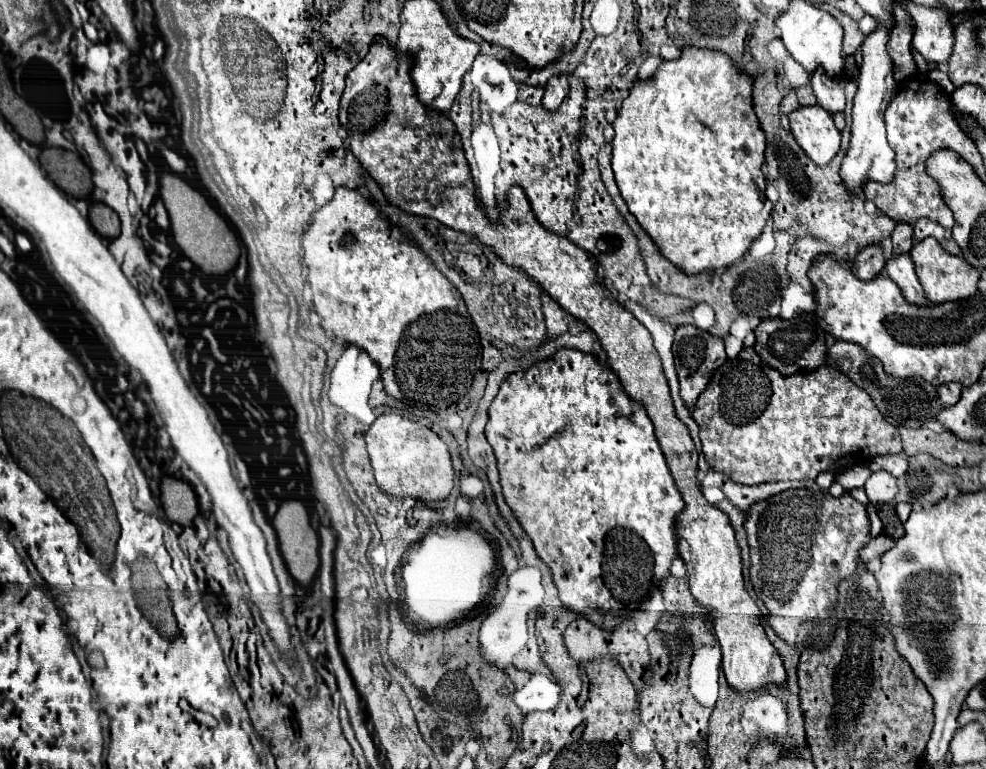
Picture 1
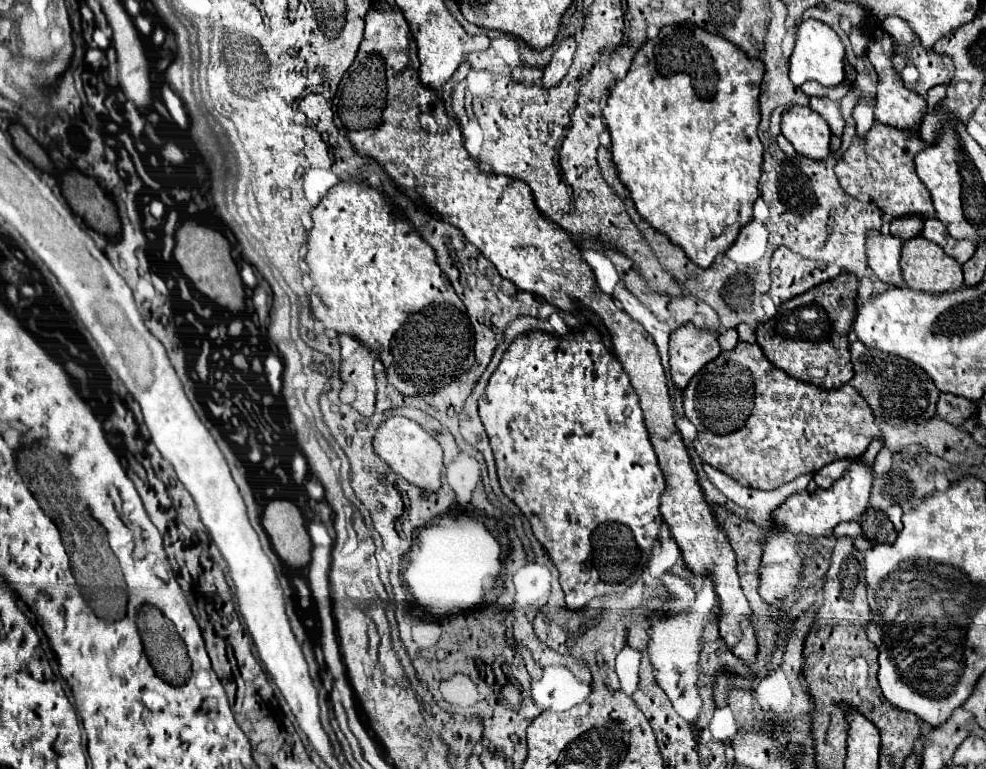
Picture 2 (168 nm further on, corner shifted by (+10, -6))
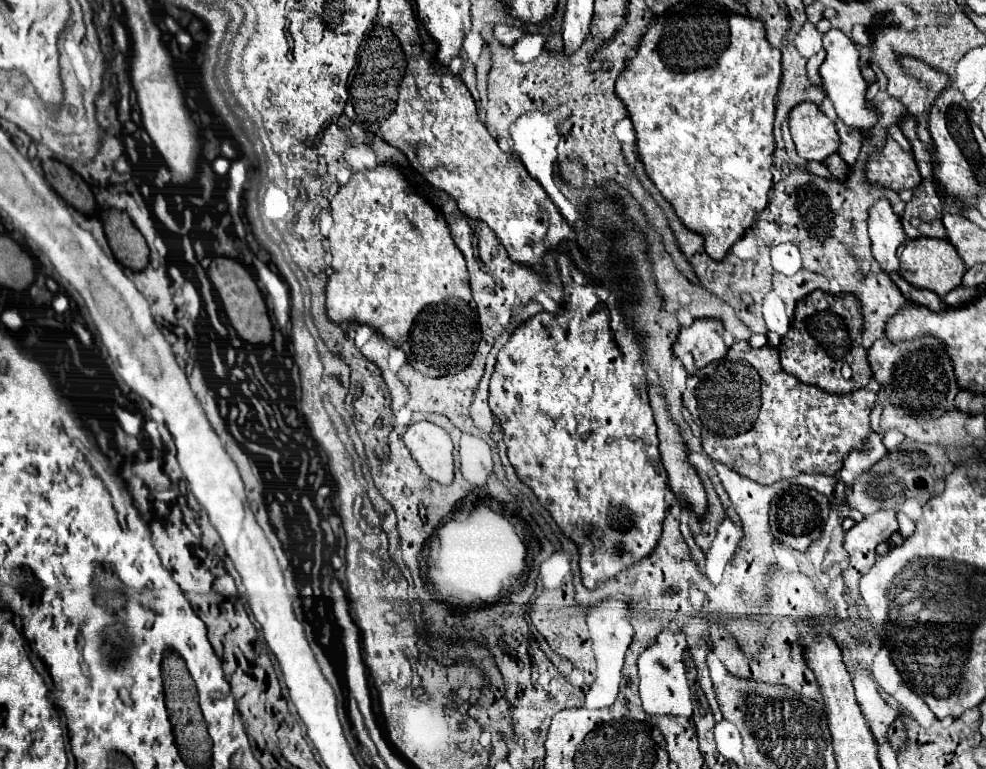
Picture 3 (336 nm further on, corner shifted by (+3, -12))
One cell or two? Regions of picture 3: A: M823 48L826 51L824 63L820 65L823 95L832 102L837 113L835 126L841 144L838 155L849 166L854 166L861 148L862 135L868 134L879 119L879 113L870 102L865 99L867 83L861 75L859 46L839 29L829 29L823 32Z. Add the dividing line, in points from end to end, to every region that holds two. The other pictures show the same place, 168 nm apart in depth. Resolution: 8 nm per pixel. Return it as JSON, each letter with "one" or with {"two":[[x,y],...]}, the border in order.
{"A":{"two":[[838,118],[850,126],[861,135]]}}

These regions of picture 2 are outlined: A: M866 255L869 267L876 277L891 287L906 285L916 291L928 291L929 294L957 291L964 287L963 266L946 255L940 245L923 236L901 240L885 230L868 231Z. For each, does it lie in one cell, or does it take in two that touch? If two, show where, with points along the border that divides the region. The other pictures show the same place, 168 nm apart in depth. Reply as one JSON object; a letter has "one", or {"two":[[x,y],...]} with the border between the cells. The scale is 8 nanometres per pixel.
{"A":{"two":[[904,240],[900,248],[899,266],[905,284]]}}

